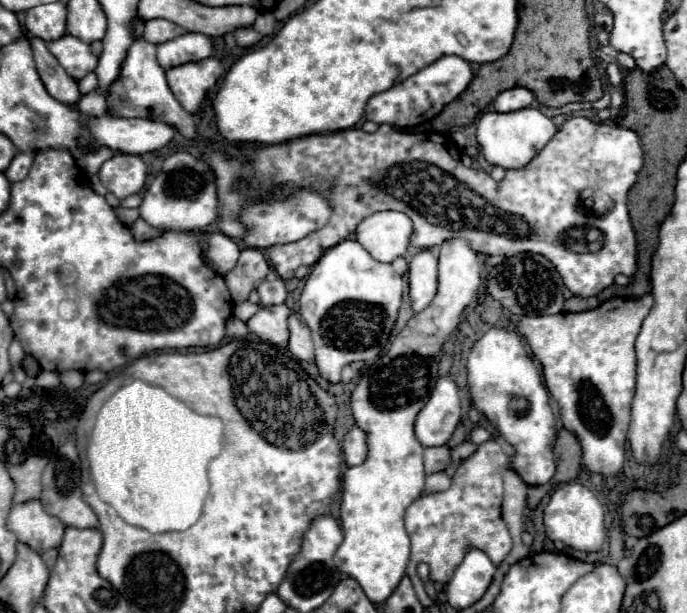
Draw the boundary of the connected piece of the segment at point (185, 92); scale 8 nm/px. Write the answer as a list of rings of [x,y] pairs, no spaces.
[[[205,58],[167,70],[167,82],[177,102],[195,114],[207,94],[207,90],[223,74],[223,62],[219,58]]]

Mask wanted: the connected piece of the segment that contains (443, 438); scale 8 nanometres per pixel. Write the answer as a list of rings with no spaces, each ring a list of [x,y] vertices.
[[[439,378],[427,404],[415,420],[415,436],[423,446],[443,446],[461,420],[459,388],[451,378]]]

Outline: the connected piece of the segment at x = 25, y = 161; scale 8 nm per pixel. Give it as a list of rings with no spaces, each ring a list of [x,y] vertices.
[[[19,152],[15,160],[9,164],[9,168],[5,170],[5,176],[9,178],[9,182],[23,180],[33,164],[33,158],[35,158],[35,152]]]

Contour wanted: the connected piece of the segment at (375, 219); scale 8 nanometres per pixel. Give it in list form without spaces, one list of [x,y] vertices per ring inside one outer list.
[[[377,212],[365,218],[357,230],[355,240],[379,262],[393,262],[405,256],[413,224],[403,212]]]

